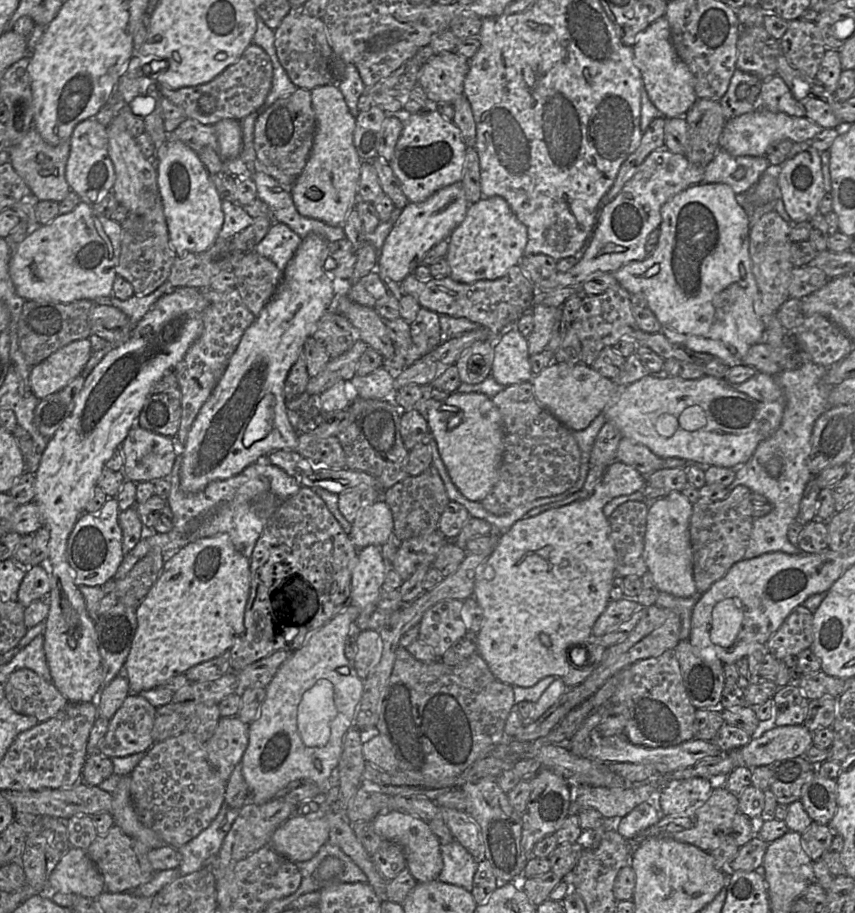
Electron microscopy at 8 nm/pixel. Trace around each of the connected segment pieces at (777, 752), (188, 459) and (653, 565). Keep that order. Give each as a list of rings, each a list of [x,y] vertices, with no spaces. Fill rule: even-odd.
[[[804,725],[776,726],[760,737],[752,737],[740,753],[746,767],[770,766],[777,760],[805,756],[812,743],[813,733]]]
[[[316,234],[303,238],[284,269],[275,294],[245,330],[224,375],[201,407],[183,446],[180,480],[185,492],[199,492],[213,481],[233,477],[253,463],[265,462],[265,457],[275,450],[296,451],[299,432],[294,429],[291,412],[286,407],[284,387],[307,338],[313,335],[323,314],[334,309],[336,292],[342,289],[343,284],[333,280],[332,273],[324,268],[328,256],[326,239]]]
[[[672,491],[664,497],[648,501],[647,505],[643,557],[658,590],[679,598],[702,595],[697,594],[693,577],[693,552],[689,533],[693,504],[680,491]]]

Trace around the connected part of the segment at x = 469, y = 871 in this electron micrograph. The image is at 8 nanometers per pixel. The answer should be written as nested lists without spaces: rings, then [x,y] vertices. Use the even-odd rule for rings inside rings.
[[[457,840],[441,845],[441,853],[444,866],[438,879],[471,891],[479,861]]]

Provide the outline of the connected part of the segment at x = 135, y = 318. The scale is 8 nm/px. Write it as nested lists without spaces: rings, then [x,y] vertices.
[[[166,281],[154,292],[146,296],[133,295],[129,299],[121,301],[111,294],[109,297],[97,298],[94,302],[99,305],[116,307],[128,317],[131,324],[136,325],[161,296],[172,293],[175,289],[171,283]]]

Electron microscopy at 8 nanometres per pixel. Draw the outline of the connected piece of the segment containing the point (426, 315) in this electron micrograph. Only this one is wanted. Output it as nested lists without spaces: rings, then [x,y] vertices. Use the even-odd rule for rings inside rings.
[[[420,307],[415,320],[409,325],[412,342],[417,347],[436,348],[443,341],[439,314]]]

